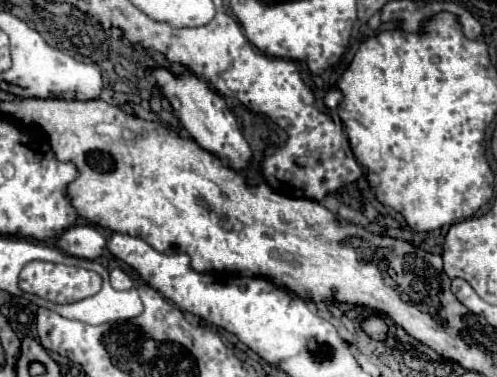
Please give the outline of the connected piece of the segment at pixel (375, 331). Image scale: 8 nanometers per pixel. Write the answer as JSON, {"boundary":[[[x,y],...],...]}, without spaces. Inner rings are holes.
{"boundary":[[[369,315],[369,317],[365,317],[361,321],[361,327],[375,341],[383,341],[385,343],[389,339],[389,325],[385,323],[385,319],[381,315]]]}

